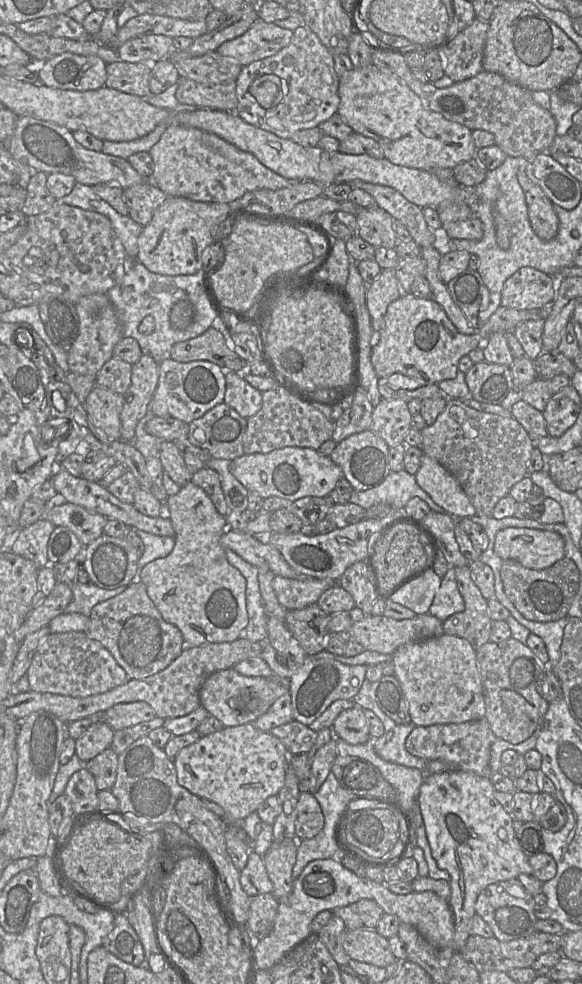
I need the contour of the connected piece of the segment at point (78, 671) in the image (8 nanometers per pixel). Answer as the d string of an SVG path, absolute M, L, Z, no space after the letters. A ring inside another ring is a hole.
M86 632L50 633L39 644L26 675L32 691L72 697L101 694L129 680L110 652Z

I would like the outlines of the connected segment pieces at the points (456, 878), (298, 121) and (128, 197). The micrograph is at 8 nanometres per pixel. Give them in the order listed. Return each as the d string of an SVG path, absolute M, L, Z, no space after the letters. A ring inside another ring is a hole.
M446 771L427 775L420 787L418 804L424 820L432 855L440 869L450 874L449 905L454 915L453 948L460 951L470 936L470 922L476 914L475 904L480 892L488 885L517 879L520 874L532 874L529 858L521 850L515 837L514 819L495 798L495 789L489 778L466 771Z
M303 24L293 31L290 43L278 53L242 66L236 79L236 114L251 125L281 138L291 138L295 132L317 127L337 113L340 102L338 87L339 76L334 68L333 54L318 36Z
M151 180L123 190L123 199L129 216L142 226L150 223L155 210L168 198L168 195Z

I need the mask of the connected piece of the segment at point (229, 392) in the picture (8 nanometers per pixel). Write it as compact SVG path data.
M228 371L225 379L225 404L246 419L261 409L262 392L260 390L254 388L236 371Z

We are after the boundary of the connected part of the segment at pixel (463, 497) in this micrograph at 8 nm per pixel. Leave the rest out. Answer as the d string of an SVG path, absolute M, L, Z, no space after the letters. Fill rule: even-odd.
M426 454L414 476L418 485L454 519L476 515L475 507L454 476Z

